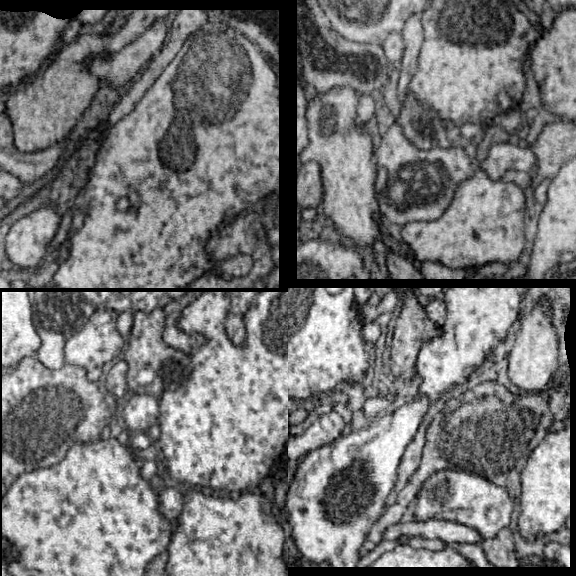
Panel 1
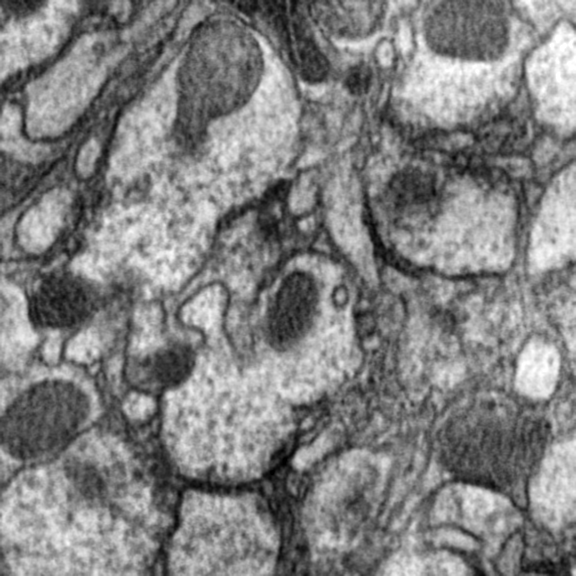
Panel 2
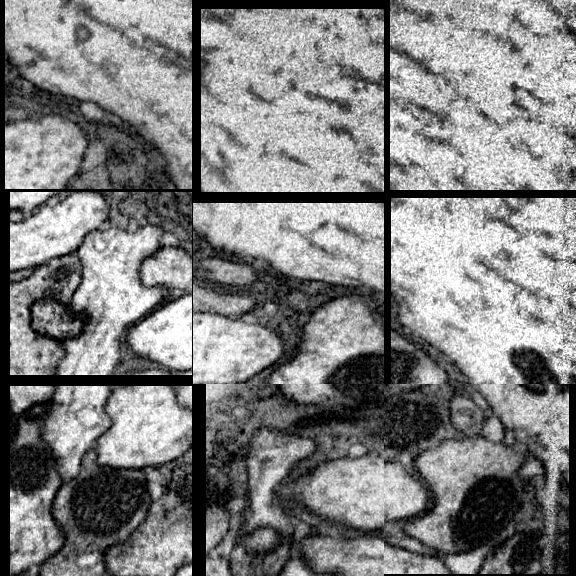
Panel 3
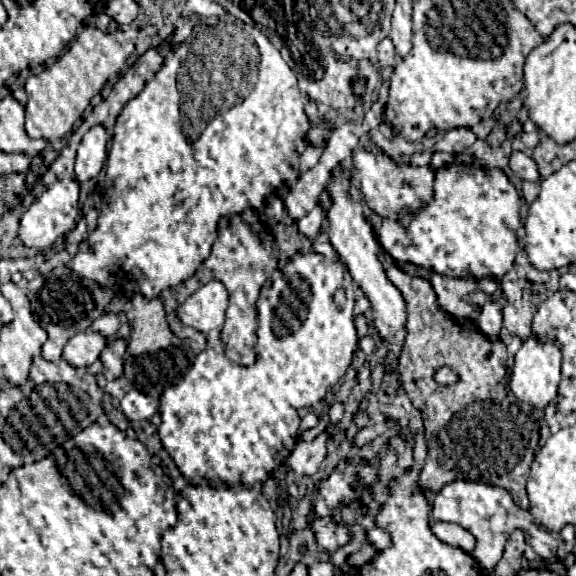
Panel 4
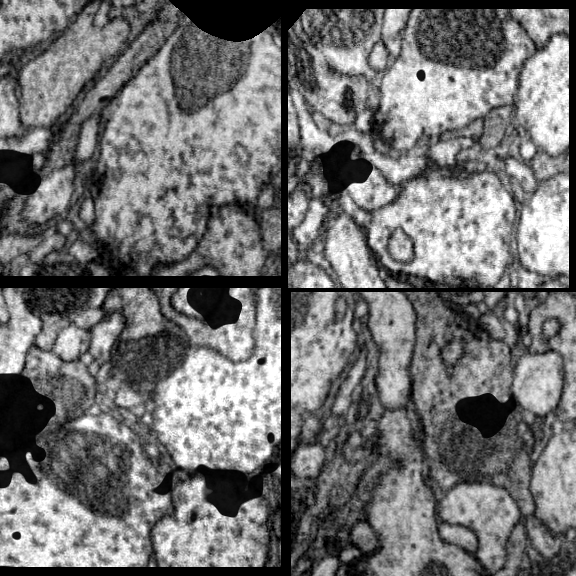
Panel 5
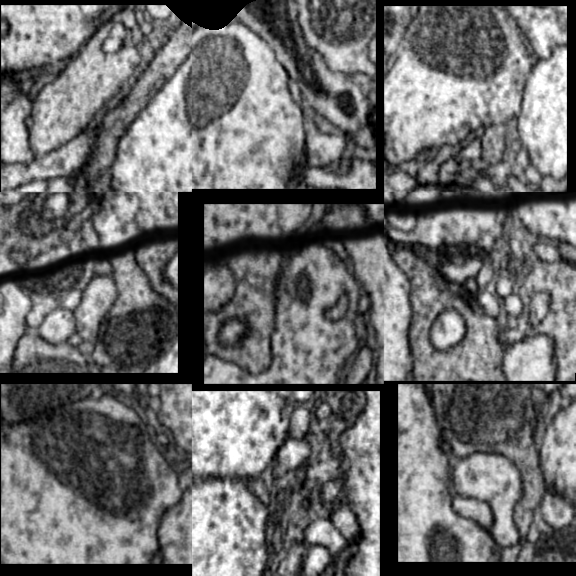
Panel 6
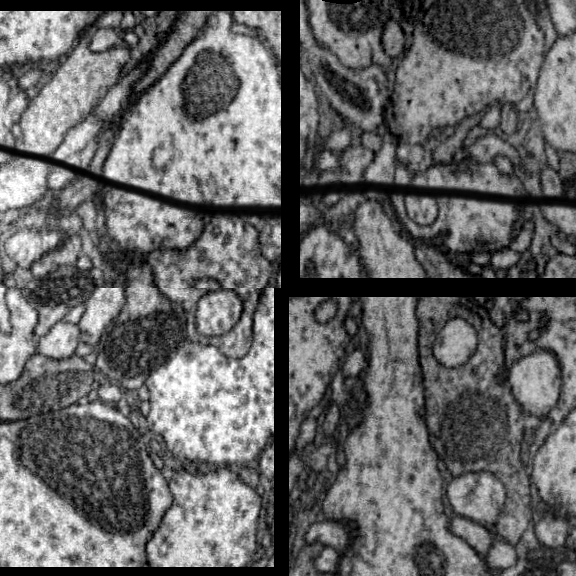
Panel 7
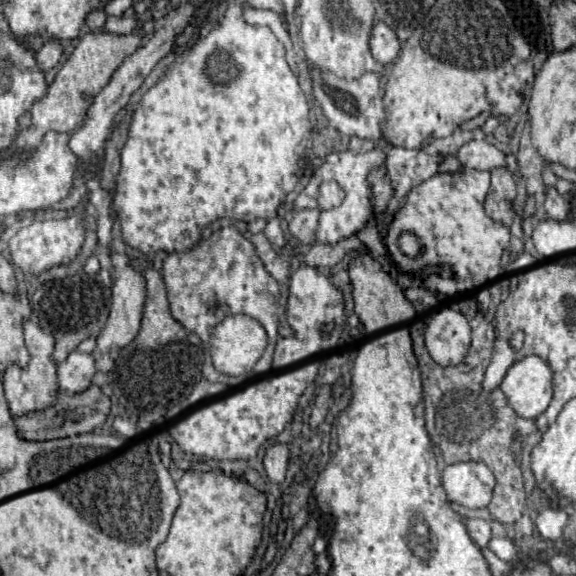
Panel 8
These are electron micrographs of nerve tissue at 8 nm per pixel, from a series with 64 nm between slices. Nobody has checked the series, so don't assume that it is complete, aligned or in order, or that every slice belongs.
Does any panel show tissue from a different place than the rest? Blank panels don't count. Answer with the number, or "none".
3

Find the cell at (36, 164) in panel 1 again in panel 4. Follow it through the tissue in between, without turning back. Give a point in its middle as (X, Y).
(4, 128)

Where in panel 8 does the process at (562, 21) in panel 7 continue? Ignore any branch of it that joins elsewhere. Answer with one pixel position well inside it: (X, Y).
(570, 22)

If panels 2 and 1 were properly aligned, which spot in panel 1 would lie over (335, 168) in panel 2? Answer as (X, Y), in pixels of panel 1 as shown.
(343, 158)

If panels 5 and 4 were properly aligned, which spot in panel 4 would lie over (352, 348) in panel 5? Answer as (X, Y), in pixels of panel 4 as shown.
(350, 344)

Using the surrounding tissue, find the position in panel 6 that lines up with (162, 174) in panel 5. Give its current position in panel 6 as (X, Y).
(160, 197)

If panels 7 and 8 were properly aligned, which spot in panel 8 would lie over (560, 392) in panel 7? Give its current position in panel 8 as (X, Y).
(554, 392)

